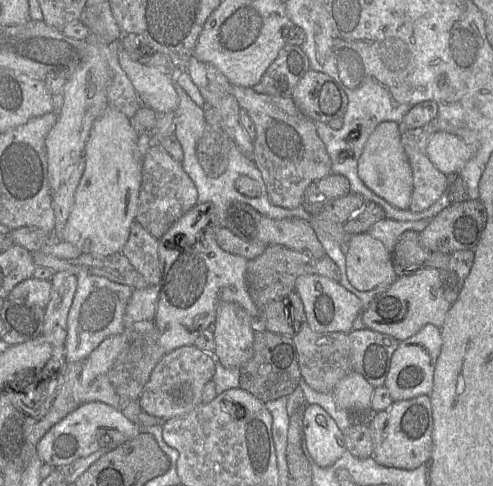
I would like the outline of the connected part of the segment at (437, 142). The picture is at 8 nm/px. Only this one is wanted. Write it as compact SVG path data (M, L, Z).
M445 131L435 132L426 150L429 160L445 175L459 174L474 155L470 145L455 134Z

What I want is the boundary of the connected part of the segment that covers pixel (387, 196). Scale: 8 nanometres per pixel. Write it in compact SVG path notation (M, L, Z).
M385 121L376 127L358 160L357 172L363 183L377 196L397 209L409 208L413 192L413 176L400 140L398 123Z

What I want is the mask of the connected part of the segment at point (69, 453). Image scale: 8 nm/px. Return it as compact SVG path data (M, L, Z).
M89 402L80 405L51 427L37 443L36 451L44 464L60 468L100 448L115 449L141 432L141 426L126 418L120 410L102 402Z

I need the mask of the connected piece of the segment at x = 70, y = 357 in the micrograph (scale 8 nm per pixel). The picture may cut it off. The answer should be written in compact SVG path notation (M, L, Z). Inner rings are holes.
M80 271L77 289L67 318L65 340L66 362L84 361L107 337L120 334L125 329L124 316L133 288L107 278Z

